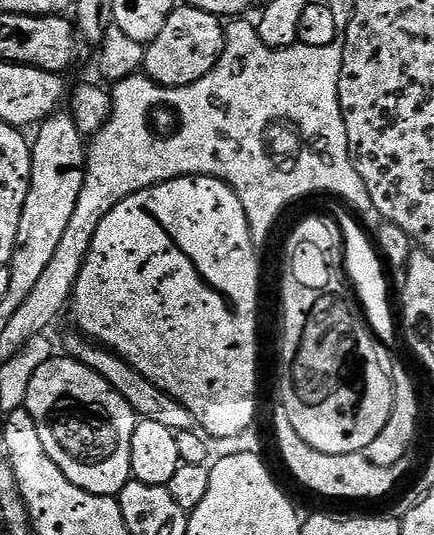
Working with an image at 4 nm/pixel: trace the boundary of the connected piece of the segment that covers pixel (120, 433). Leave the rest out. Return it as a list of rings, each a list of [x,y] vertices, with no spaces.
[[[54,356],[47,364],[43,364],[43,368],[39,368],[37,374],[31,376],[24,409],[28,410],[29,415],[35,420],[35,428],[39,428],[39,440],[43,440],[43,448],[47,452],[47,456],[51,456],[51,460],[55,460],[55,464],[59,464],[59,472],[63,472],[63,476],[67,476],[67,480],[71,480],[71,484],[92,494],[116,496],[131,481],[131,436],[135,436],[135,428],[139,419],[131,408],[131,404],[127,404],[127,400],[123,396],[119,396],[119,392],[115,392],[115,388],[111,388],[111,384],[107,384],[107,380],[103,380],[103,376],[99,376],[94,370],[87,368],[75,358]]]

